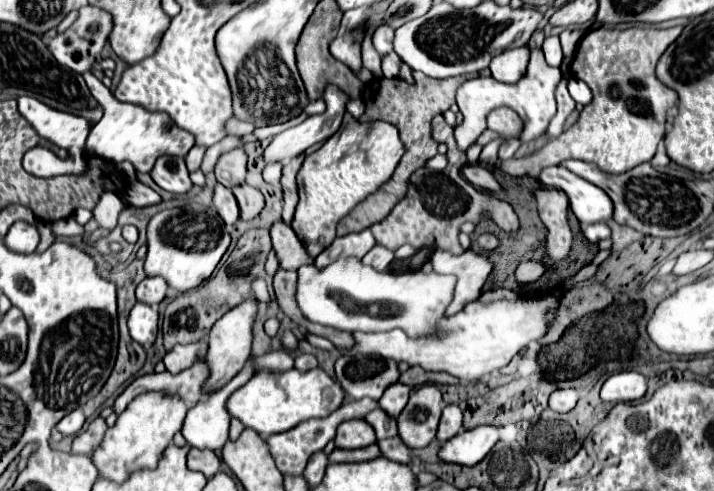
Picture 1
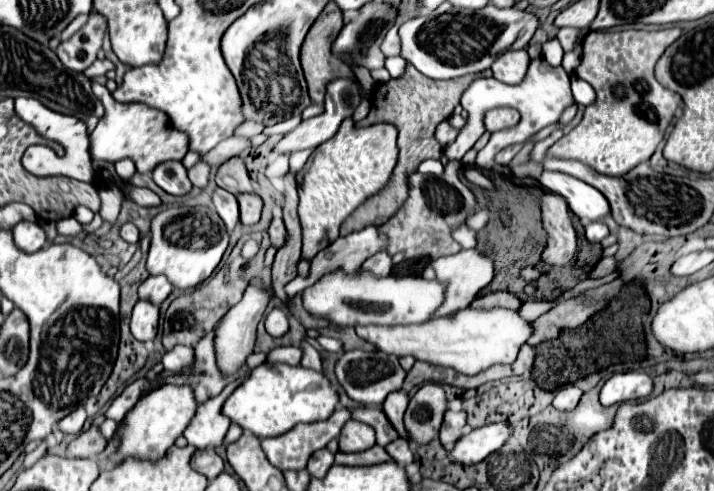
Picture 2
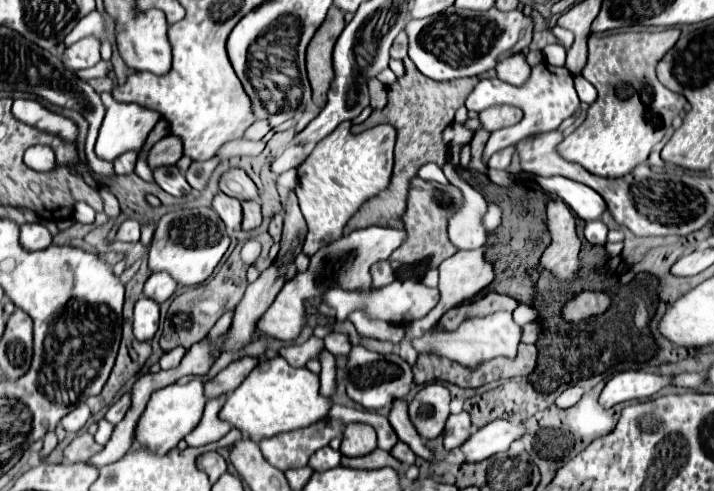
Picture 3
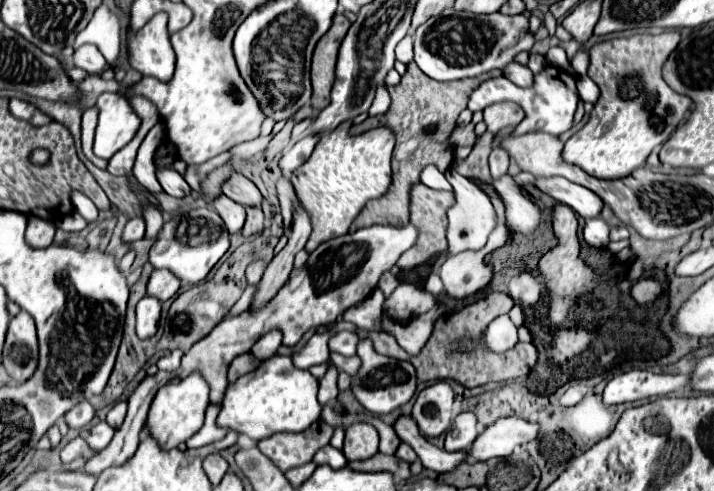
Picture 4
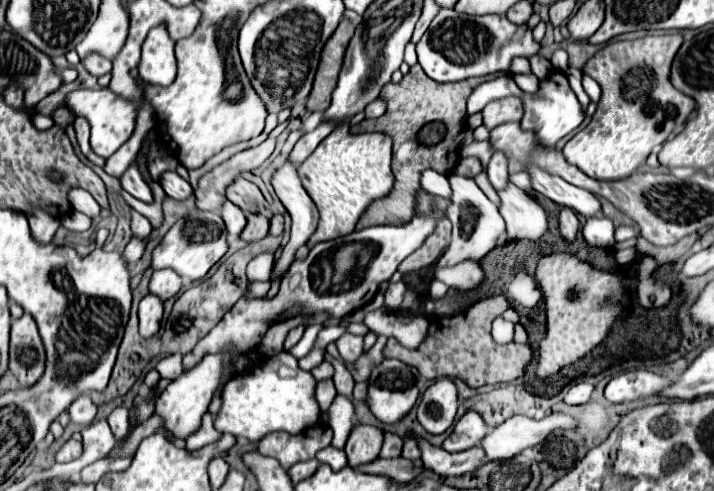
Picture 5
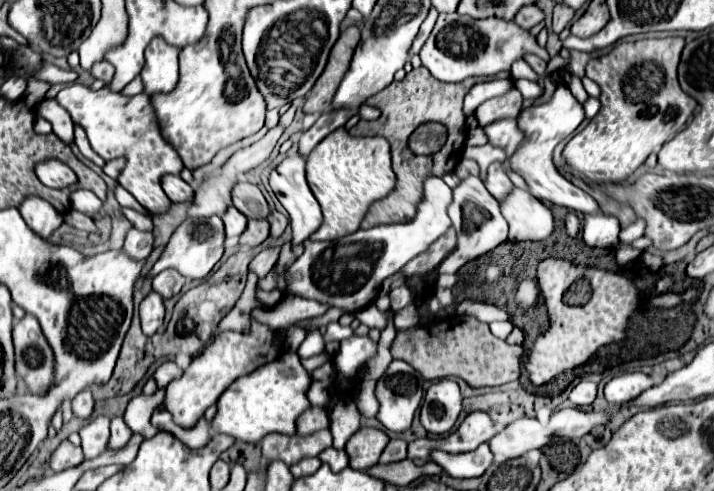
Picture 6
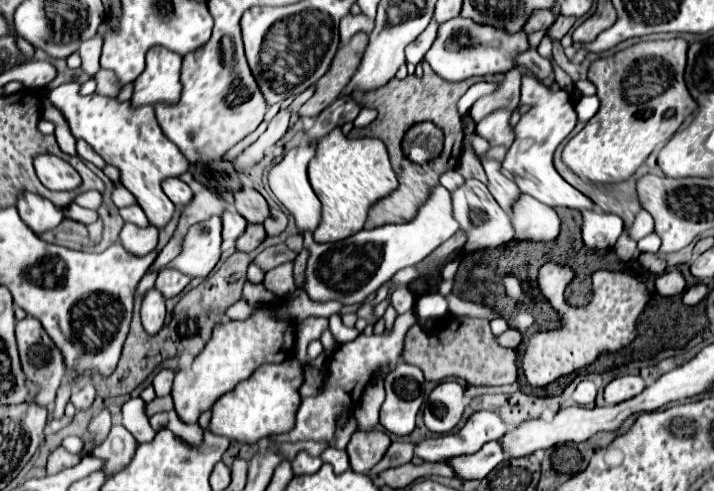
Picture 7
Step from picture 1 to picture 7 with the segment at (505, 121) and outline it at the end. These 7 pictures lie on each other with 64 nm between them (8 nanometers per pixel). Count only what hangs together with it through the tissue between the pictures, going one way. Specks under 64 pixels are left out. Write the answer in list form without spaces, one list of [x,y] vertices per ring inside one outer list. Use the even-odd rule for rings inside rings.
[[[516,68],[508,70],[504,74],[504,80],[498,82],[498,88],[492,94],[486,94],[474,102],[474,106],[468,112],[470,118],[474,122],[478,122],[480,118],[484,118],[488,112],[492,112],[496,108],[512,108],[514,110],[520,100],[520,80],[522,80],[522,74]]]

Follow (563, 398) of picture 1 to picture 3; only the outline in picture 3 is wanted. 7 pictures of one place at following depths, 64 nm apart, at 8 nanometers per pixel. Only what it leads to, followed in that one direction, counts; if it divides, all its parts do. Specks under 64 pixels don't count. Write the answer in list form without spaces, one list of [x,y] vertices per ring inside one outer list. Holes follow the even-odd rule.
[[[570,386],[568,390],[564,390],[564,392],[556,398],[556,406],[560,406],[560,408],[570,408],[570,406],[574,406],[582,396],[584,396],[584,388],[580,388],[580,386]]]

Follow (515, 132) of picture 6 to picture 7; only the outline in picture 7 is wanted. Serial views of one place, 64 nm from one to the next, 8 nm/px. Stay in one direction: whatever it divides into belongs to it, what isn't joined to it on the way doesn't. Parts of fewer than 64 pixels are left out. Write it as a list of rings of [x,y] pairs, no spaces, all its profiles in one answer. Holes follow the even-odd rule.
[[[494,110],[484,120],[476,122],[476,134],[486,138],[492,146],[510,146],[514,140],[514,130],[510,128],[512,110]]]

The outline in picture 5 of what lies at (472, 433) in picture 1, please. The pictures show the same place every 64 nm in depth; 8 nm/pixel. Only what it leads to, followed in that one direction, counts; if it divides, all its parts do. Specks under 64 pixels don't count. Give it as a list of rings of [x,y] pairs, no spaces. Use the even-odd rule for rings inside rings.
[[[556,412],[544,420],[512,416],[482,440],[488,460],[508,460],[526,448],[542,444],[556,428],[576,430],[578,420],[566,412]]]

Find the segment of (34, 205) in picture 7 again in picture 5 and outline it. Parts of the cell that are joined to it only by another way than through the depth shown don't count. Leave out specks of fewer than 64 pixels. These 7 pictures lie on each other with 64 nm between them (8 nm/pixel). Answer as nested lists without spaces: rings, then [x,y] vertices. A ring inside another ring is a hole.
[[[32,206],[30,212],[26,212],[28,224],[30,224],[30,232],[34,236],[34,240],[48,244],[54,236],[54,232],[60,226],[60,220],[56,220],[52,214],[44,212],[40,206]]]

